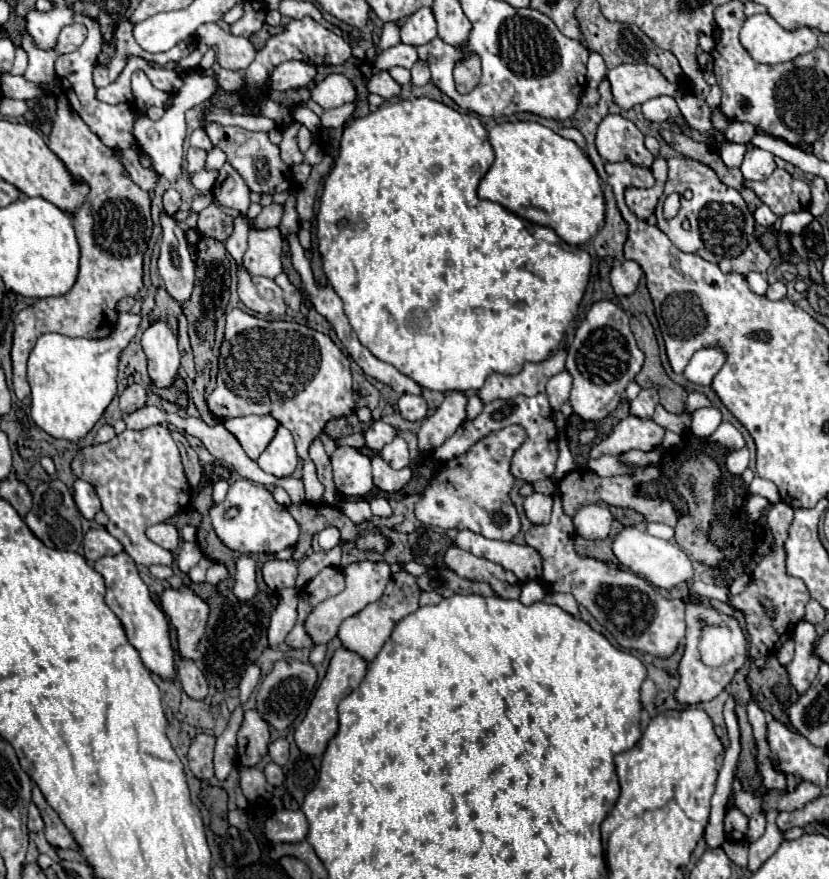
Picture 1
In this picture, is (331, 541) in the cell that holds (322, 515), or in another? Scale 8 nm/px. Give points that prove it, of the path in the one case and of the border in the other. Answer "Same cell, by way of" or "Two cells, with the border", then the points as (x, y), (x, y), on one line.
Two cells, with the border (315, 545), (315, 539), (317, 534), (320, 533), (322, 529), (331, 526), (337, 527), (340, 530), (342, 543)

